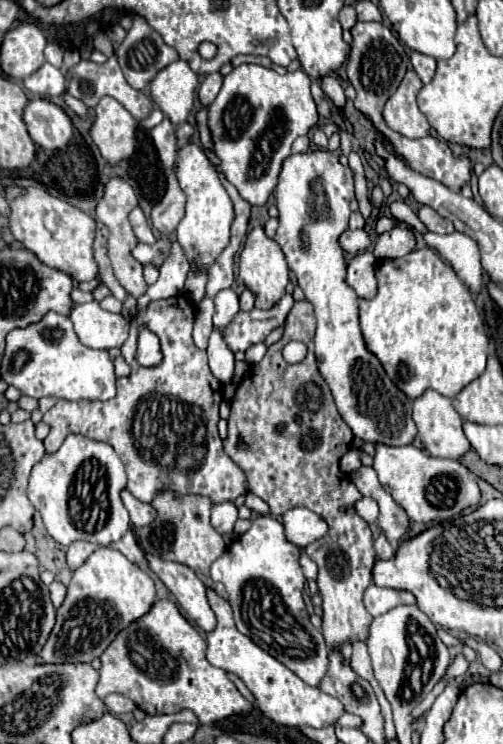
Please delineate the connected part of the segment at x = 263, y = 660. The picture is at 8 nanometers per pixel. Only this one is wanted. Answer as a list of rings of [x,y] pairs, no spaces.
[[[208,591],[208,601],[212,611],[216,613],[218,625],[212,633],[208,633],[208,661],[214,667],[224,669],[226,673],[238,675],[244,685],[252,691],[258,709],[270,717],[278,725],[288,725],[288,727],[300,727],[300,725],[310,725],[310,727],[328,727],[334,725],[342,713],[344,705],[332,695],[326,695],[318,687],[306,685],[296,673],[292,673],[288,667],[284,667],[280,661],[276,661],[272,655],[262,651],[252,639],[242,635],[232,619],[232,607],[228,601],[224,601],[220,595],[214,591]]]

